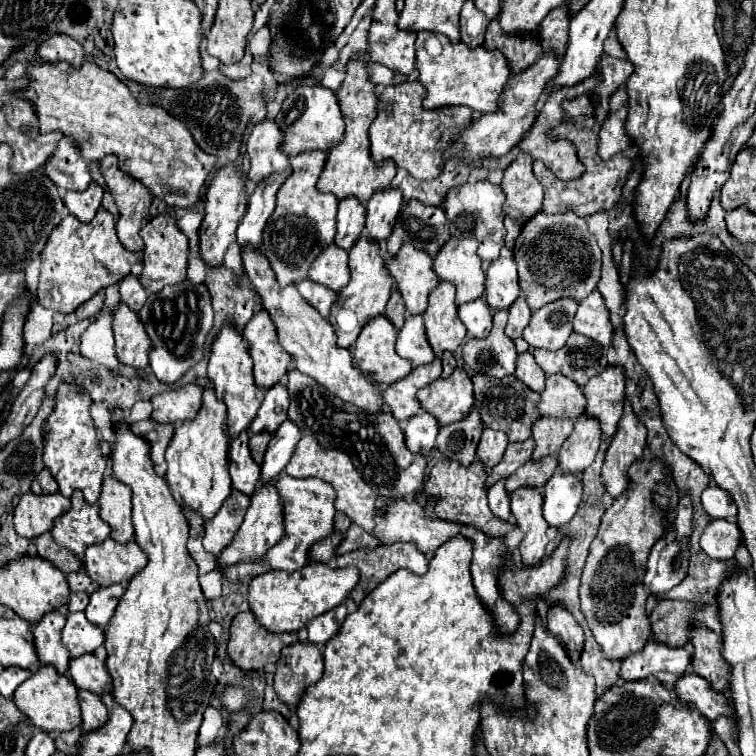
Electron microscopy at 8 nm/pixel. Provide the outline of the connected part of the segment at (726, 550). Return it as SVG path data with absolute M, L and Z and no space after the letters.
M712 520L700 538L702 550L714 560L732 560L740 542L742 534L738 524L728 520Z

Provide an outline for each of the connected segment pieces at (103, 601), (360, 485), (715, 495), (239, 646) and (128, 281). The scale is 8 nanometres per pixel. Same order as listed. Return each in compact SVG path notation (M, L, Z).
M120 584L98 588L94 594L90 594L90 604L84 610L86 618L94 622L98 628L102 628L102 632L106 632L106 626L110 624L122 594L124 594L124 586Z
M304 436L292 456L292 460L286 466L286 474L294 476L294 478L320 478L324 482L330 482L336 490L336 510L338 512L346 512L348 518L358 524L362 530L372 532L376 528L374 516L376 516L376 492L372 488L368 488L368 484L364 482L364 478L358 474L358 470L354 468L350 456L334 446L322 446L314 436Z
M708 486L702 492L702 506L712 518L734 518L738 512L730 494L720 486Z
M242 612L232 620L230 626L230 642L228 642L228 654L232 662L244 670L262 670L268 662L278 662L282 648L298 642L296 632L270 632L264 626L258 624L256 616L252 612Z
M128 274L122 282L120 282L120 296L122 296L122 302L128 304L134 312L140 312L140 308L146 304L148 300L148 294L146 294L146 288L140 284L138 276L134 274Z

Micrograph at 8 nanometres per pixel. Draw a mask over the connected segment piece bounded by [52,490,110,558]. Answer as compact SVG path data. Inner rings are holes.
M80 490L72 494L72 508L54 520L52 536L54 540L74 552L78 558L84 558L84 552L90 544L104 542L110 534L110 528L98 516L98 504L88 504Z

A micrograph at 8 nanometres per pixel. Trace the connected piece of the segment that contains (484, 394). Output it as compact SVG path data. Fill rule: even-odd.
M476 374L476 376L472 376L472 382L474 382L474 398L476 398L474 408L478 408L484 428L506 432L510 442L528 440L530 432L532 432L532 424L540 418L540 414L538 414L540 394L530 390L516 376L488 378L484 374Z

